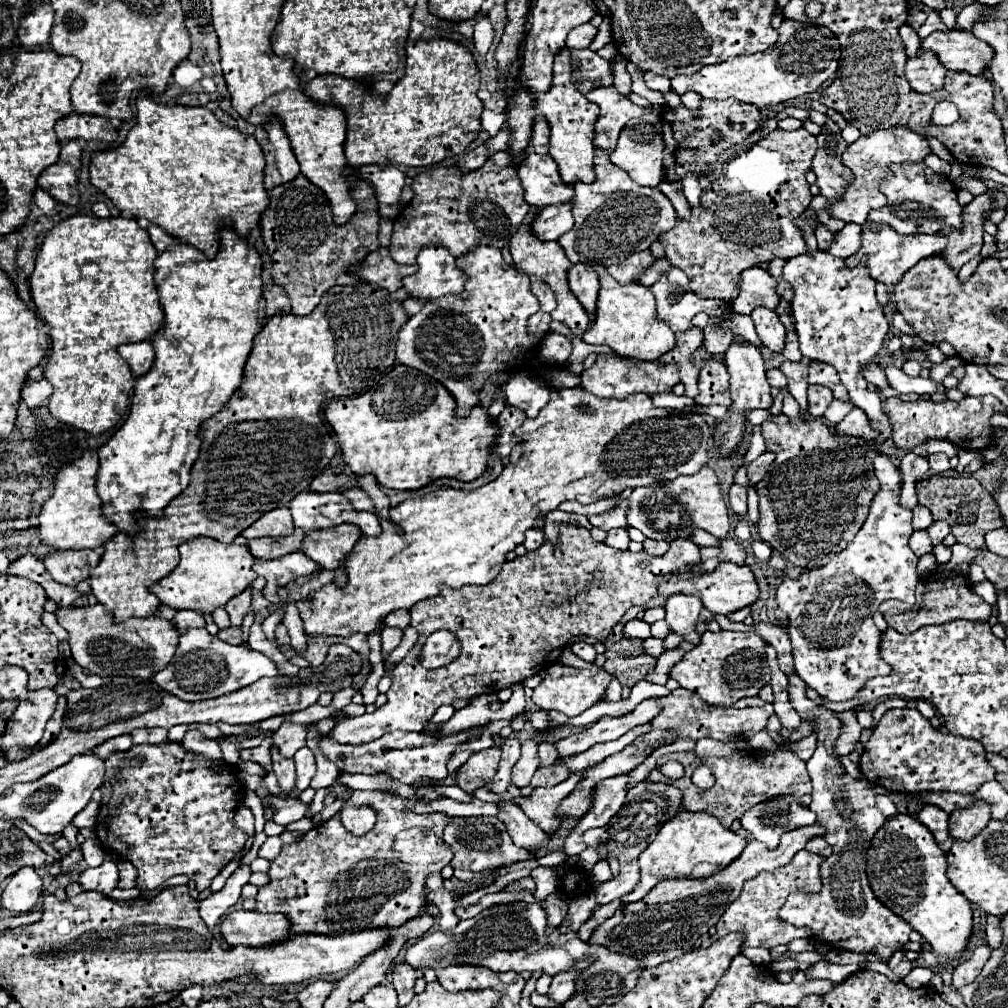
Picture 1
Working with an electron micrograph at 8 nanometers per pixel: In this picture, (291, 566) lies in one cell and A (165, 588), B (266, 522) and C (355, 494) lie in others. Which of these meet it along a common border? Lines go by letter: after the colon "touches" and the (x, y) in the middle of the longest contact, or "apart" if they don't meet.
A: touches (253, 569)
B: apart
C: apart

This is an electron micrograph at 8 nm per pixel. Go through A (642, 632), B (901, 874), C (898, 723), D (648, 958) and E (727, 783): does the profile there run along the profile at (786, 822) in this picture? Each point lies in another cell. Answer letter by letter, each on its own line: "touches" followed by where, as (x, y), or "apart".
A: apart
B: apart
C: apart
D: touches (780, 837)
E: touches (767, 799)

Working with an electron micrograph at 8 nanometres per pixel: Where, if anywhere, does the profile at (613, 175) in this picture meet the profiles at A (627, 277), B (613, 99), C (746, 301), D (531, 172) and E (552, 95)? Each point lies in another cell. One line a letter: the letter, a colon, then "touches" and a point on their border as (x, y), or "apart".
A: touches (627, 257)
B: touches (603, 148)
C: apart
D: touches (573, 193)
E: touches (592, 169)

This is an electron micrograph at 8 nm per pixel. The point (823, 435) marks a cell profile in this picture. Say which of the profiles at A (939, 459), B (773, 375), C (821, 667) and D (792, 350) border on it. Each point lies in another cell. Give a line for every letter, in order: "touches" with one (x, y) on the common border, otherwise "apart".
A: apart
B: apart
C: touches (860, 526)
D: apart

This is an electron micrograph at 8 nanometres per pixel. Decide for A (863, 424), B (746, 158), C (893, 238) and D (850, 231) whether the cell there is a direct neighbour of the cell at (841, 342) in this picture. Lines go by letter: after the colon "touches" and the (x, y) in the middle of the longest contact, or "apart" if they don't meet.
A: touches (870, 421)
B: touches (796, 255)
C: touches (869, 271)
D: touches (835, 255)

